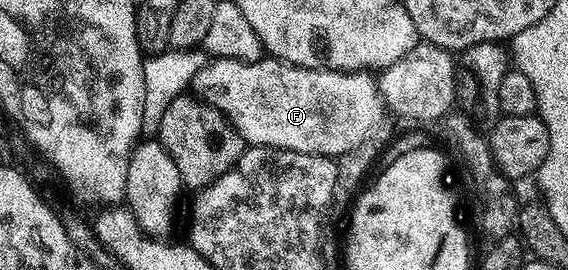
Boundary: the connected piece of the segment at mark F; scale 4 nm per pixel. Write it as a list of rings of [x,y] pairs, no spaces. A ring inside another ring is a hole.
[[[262,57],[253,63],[245,63],[242,59],[216,58],[199,71],[191,87],[228,116],[246,144],[278,147],[280,151],[340,157],[355,149],[355,145],[359,145],[359,141],[363,141],[363,137],[367,137],[367,133],[371,133],[371,129],[382,123],[387,115],[378,76],[368,70],[328,71],[326,67],[300,67],[272,57]]]

